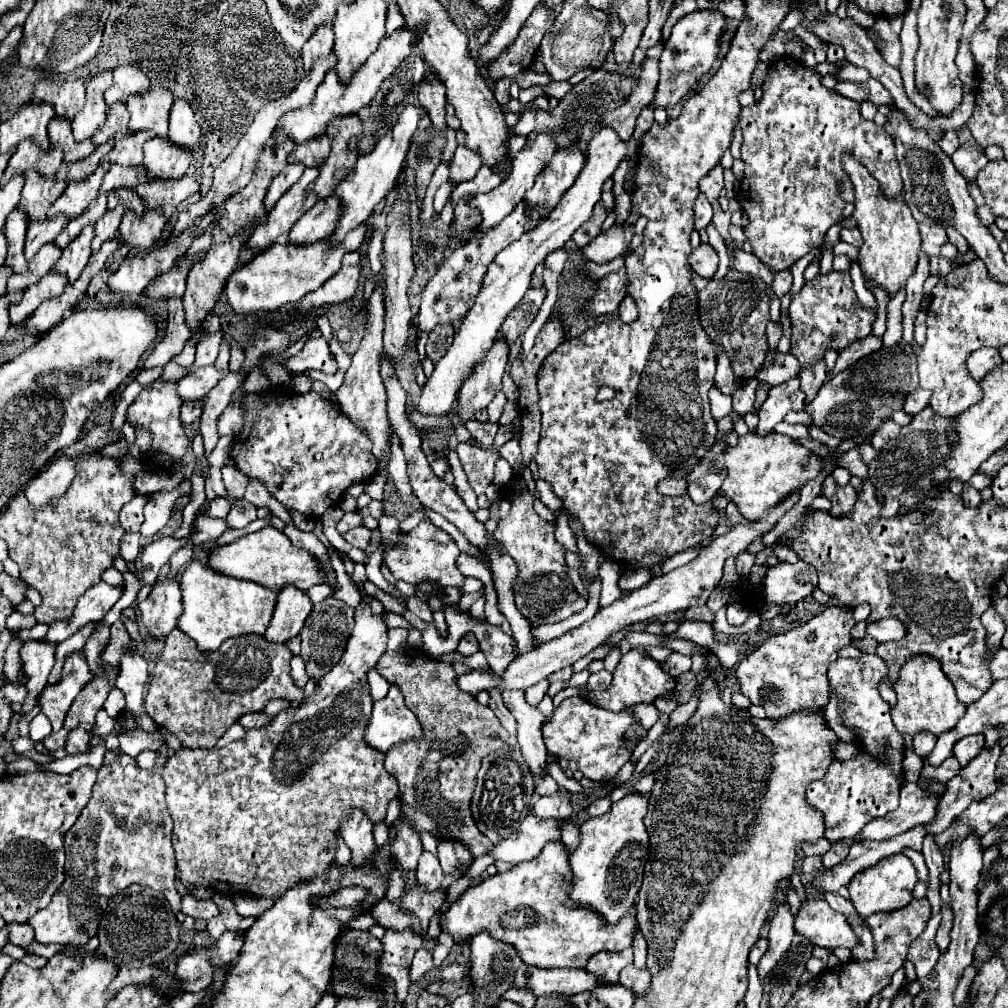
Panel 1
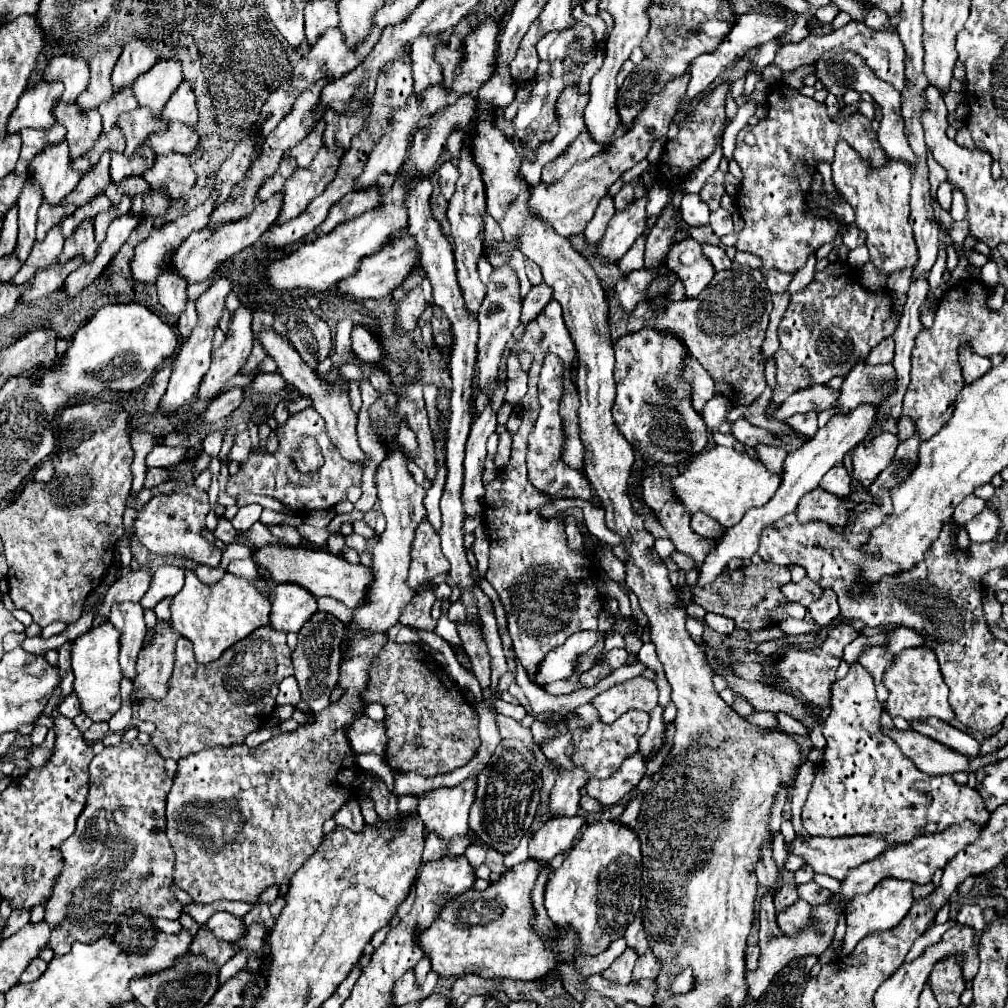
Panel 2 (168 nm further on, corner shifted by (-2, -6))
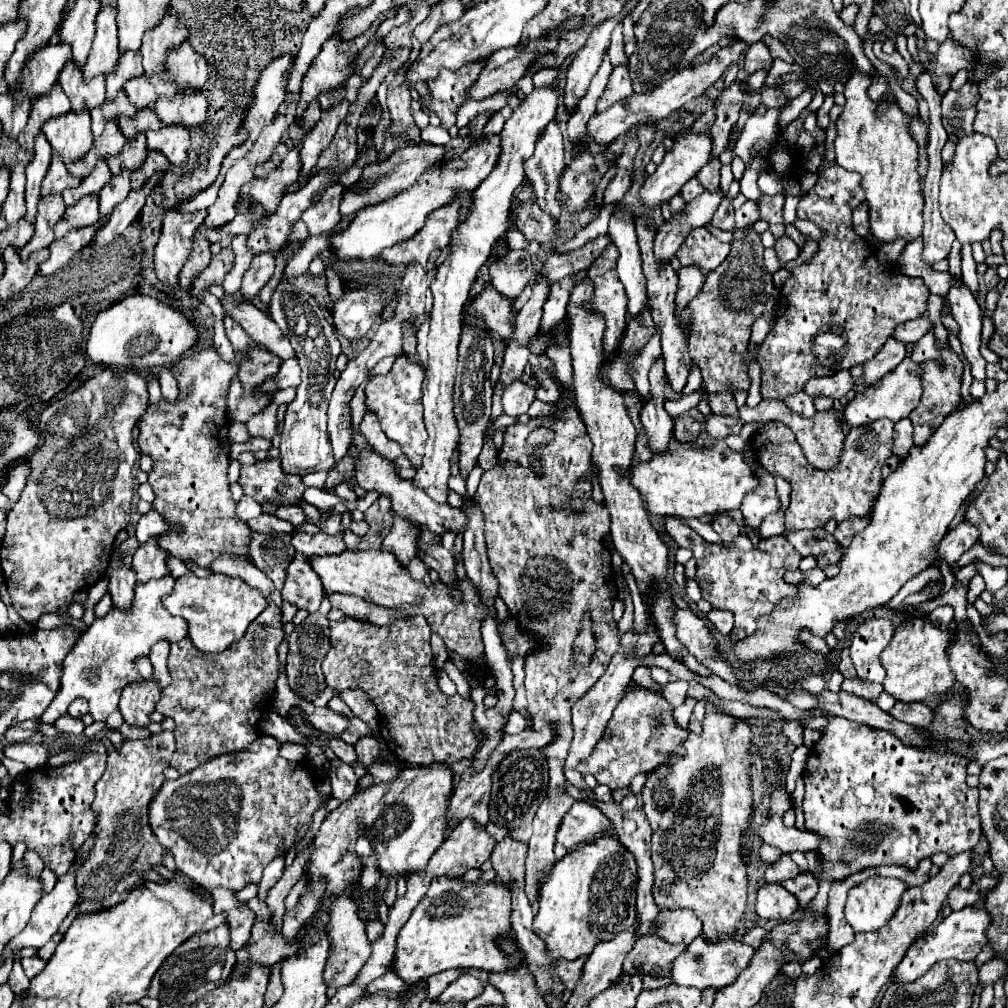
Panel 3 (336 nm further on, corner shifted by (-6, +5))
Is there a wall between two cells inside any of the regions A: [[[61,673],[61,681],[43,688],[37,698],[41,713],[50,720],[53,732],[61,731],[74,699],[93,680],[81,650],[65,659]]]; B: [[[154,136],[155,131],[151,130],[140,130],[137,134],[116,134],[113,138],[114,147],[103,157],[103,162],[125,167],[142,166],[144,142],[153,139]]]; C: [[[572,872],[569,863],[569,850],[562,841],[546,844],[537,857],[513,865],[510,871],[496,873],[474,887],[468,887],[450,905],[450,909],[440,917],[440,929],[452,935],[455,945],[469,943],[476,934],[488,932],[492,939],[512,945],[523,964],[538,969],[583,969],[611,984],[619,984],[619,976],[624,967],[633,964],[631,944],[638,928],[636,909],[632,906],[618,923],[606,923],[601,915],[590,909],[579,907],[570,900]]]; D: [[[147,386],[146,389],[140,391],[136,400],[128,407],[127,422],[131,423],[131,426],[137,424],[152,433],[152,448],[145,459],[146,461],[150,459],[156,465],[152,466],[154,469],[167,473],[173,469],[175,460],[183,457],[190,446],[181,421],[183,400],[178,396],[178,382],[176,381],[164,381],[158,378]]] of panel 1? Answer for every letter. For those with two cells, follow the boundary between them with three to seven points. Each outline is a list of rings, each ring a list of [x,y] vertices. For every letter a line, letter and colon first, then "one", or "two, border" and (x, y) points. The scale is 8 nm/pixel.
A: one
B: one
C: two, border (630, 947), (624, 947), (620, 950), (596, 952), (586, 962), (585, 967)
D: one

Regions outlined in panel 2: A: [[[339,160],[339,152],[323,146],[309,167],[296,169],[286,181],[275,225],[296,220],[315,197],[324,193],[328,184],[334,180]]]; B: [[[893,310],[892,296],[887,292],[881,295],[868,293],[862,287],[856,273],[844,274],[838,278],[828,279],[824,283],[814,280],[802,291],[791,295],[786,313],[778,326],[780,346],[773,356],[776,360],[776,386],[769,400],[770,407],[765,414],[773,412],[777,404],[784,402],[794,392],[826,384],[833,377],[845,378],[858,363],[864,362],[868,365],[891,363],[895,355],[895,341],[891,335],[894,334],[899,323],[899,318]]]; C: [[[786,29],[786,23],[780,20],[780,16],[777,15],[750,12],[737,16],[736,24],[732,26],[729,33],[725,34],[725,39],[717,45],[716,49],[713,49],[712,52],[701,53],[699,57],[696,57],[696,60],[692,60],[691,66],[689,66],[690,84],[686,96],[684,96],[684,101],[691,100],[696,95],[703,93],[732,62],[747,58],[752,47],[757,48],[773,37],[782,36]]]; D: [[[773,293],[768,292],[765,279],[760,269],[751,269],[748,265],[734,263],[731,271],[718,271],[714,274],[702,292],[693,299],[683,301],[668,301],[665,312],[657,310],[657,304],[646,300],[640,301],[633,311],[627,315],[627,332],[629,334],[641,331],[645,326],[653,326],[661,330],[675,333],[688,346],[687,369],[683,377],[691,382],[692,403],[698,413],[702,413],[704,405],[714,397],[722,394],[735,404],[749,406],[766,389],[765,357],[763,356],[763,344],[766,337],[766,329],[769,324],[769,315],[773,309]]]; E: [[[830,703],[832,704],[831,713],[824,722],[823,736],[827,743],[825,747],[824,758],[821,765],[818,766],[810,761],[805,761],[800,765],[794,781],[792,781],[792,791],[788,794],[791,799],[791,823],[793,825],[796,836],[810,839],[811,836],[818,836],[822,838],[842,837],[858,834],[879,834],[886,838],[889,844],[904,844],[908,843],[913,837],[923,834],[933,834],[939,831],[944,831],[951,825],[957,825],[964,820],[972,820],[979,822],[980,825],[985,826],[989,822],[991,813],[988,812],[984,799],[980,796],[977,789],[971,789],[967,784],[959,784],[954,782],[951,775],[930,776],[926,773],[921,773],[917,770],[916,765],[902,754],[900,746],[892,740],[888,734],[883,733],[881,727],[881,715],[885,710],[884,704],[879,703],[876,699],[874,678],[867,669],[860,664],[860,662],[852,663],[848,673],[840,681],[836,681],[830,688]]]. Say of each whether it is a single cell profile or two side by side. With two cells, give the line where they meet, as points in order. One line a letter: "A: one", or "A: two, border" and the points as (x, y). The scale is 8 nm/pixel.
A: one
B: two, border (890, 337), (887, 336), (878, 342), (863, 361)
C: one
D: two, border (689, 356), (691, 355), (695, 358), (714, 381), (715, 393)
E: two, border (819, 766), (814, 772), (813, 781), (800, 812), (801, 822), (811, 835)

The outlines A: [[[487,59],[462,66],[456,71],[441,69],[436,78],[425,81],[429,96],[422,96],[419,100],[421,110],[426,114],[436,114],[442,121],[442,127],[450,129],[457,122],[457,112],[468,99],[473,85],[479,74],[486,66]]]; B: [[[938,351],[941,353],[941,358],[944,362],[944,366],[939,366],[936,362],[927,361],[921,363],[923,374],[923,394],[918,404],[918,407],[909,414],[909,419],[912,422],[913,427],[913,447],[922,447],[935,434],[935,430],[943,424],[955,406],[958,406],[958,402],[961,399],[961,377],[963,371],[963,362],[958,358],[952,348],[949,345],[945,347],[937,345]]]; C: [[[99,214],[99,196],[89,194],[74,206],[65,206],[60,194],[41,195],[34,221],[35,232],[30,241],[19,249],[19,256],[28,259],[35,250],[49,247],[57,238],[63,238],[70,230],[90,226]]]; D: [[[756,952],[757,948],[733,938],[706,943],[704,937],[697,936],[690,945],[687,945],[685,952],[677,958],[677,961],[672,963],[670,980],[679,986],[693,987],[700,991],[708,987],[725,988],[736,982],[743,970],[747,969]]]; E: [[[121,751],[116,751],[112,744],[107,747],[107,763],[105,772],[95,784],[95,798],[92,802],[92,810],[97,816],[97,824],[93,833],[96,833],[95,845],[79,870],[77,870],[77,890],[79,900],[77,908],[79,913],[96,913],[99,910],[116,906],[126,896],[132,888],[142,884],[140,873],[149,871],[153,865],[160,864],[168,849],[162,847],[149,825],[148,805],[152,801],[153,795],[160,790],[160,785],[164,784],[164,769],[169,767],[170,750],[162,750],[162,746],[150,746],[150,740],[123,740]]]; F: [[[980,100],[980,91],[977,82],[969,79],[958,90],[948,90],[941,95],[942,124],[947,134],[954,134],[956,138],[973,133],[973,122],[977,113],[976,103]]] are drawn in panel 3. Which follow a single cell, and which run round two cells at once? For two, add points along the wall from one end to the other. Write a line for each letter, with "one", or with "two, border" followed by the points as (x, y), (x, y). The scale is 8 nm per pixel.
A: one
B: one
C: two, border (67, 207), (53, 225), (52, 231), (55, 238)
D: one
E: one
F: one

